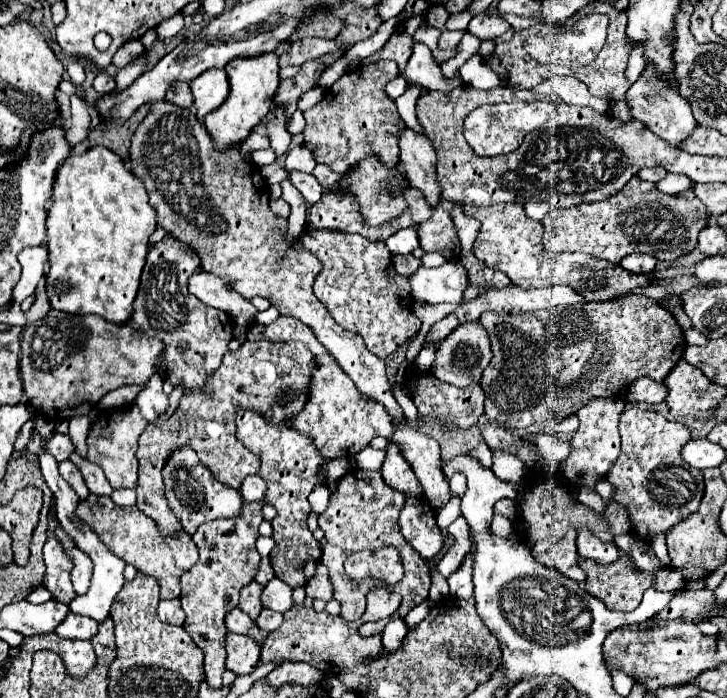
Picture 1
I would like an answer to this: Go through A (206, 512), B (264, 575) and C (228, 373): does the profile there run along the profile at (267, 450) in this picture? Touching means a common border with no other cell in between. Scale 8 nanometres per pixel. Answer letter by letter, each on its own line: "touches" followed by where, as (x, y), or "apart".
A: apart
B: touches (272, 566)
C: touches (241, 441)

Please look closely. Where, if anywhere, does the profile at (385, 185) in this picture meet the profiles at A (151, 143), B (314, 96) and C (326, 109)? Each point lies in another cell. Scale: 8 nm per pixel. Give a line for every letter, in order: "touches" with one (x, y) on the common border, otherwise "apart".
A: apart
B: apart
C: touches (367, 156)

